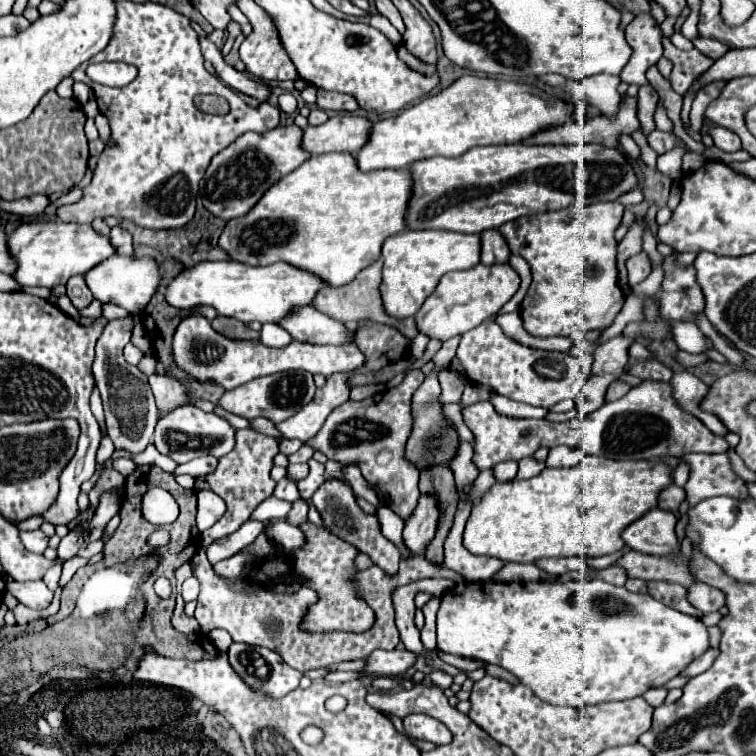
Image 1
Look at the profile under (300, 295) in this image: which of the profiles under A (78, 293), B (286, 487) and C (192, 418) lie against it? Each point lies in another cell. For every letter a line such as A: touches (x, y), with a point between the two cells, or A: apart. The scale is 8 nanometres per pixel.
A: apart
B: apart
C: apart

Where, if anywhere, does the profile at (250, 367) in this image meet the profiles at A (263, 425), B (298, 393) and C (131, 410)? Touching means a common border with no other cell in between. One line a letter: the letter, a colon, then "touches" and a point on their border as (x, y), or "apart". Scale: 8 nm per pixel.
A: apart
B: touches (270, 374)
C: apart

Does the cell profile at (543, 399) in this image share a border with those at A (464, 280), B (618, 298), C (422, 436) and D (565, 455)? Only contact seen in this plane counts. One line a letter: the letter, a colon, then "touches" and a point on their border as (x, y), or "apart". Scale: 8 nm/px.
A: touches (475, 327)
B: touches (558, 335)
C: touches (456, 346)
D: apart

